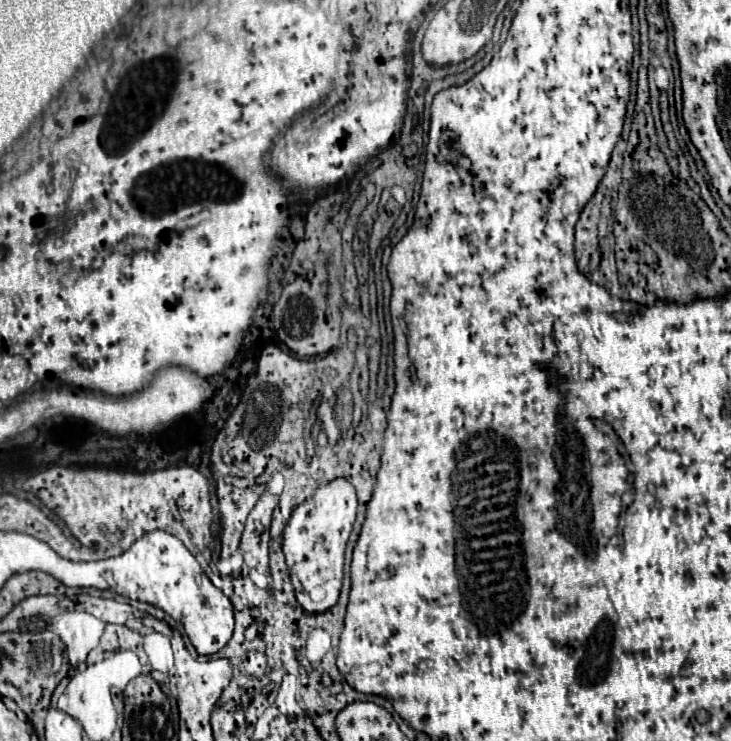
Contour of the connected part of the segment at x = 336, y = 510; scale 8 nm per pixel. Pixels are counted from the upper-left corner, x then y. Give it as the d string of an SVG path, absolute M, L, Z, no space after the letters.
M344 477L320 485L310 499L300 503L284 527L282 551L296 601L308 613L324 613L338 603L344 577L344 549L356 521L358 499L354 487Z

